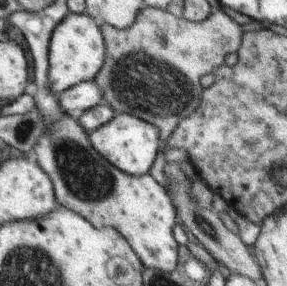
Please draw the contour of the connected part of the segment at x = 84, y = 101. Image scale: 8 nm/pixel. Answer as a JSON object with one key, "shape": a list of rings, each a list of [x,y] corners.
{"shape":[[[82,81],[56,97],[59,107],[71,117],[78,118],[85,110],[104,105],[101,89],[94,81]]]}

